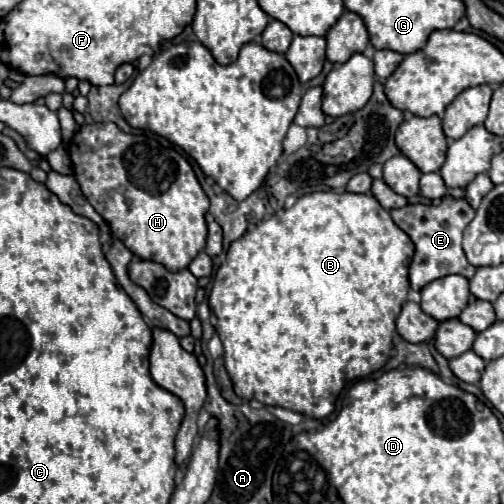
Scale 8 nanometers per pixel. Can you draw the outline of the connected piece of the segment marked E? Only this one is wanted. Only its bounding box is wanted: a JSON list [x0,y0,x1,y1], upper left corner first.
[390,196,476,292]

